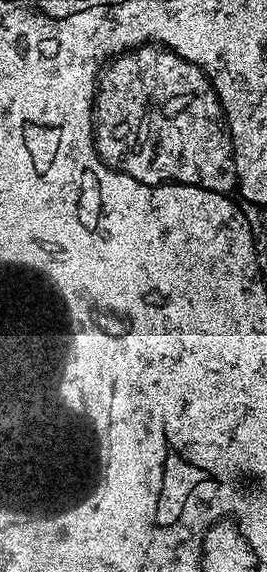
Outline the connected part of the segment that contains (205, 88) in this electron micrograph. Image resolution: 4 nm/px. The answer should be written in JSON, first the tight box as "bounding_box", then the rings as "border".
{"bounding_box":[92,44,237,195],"border":[[[145,44],[134,50],[126,50],[117,54],[101,69],[96,84],[96,96],[92,100],[92,140],[96,144],[96,154],[109,170],[117,170],[119,174],[130,176],[147,186],[197,186],[203,190],[214,190],[218,194],[231,195],[237,189],[236,161],[232,159],[232,133],[228,131],[228,119],[220,107],[220,98],[212,86],[211,80],[204,75],[204,70],[194,63],[187,62],[172,50],[165,50],[159,44]]]}

